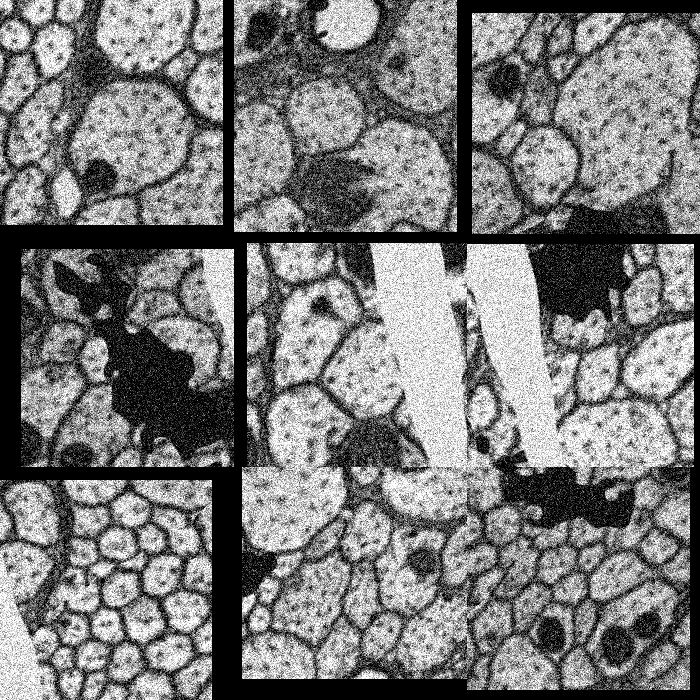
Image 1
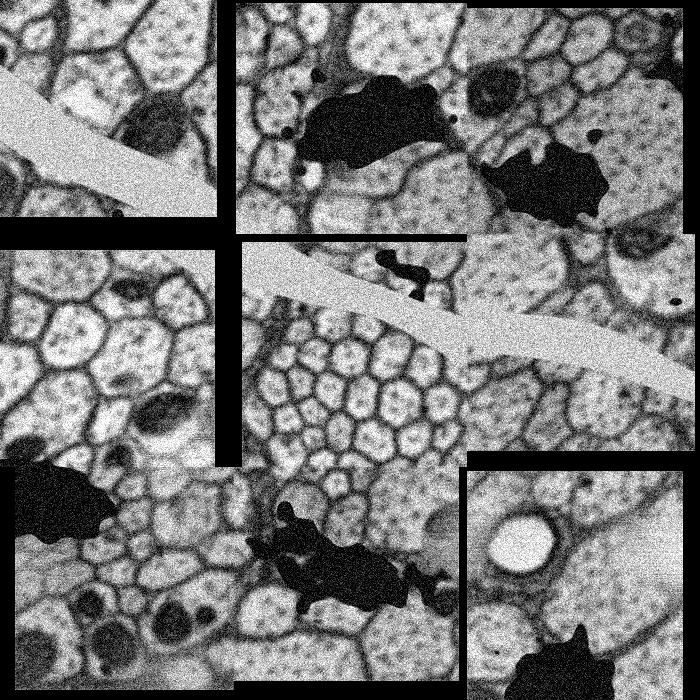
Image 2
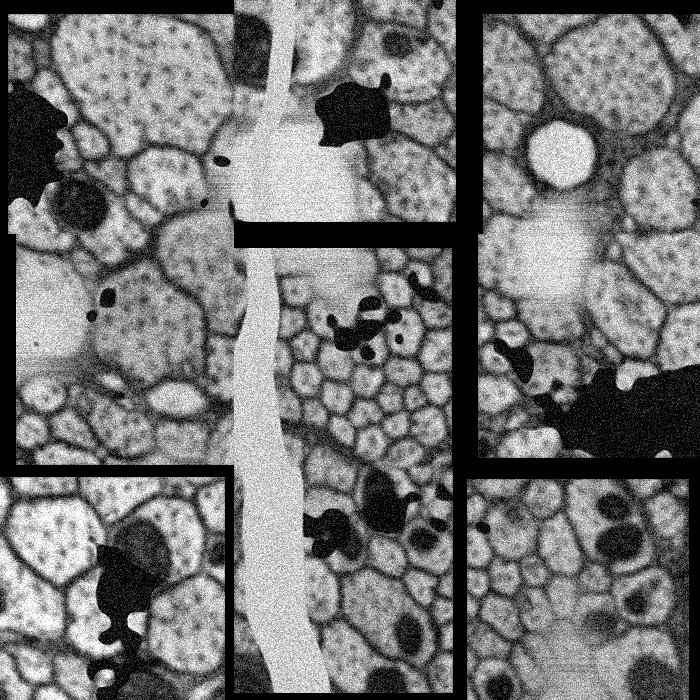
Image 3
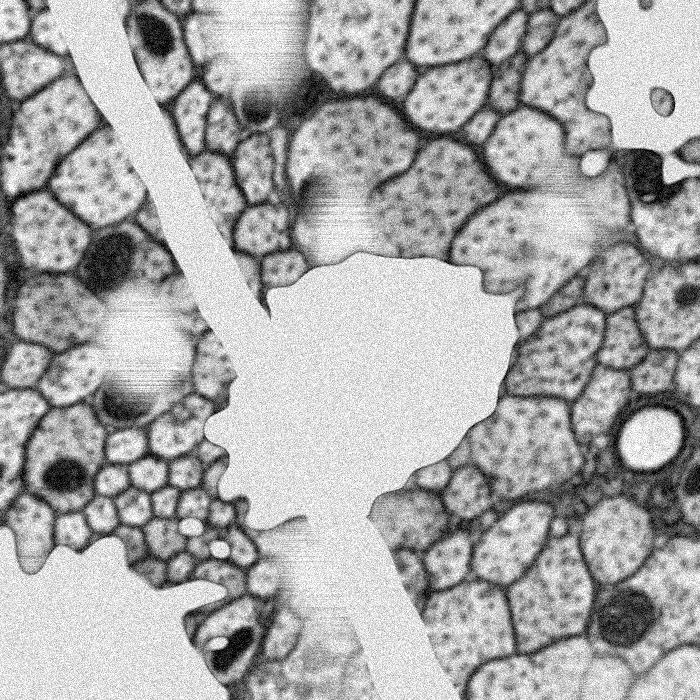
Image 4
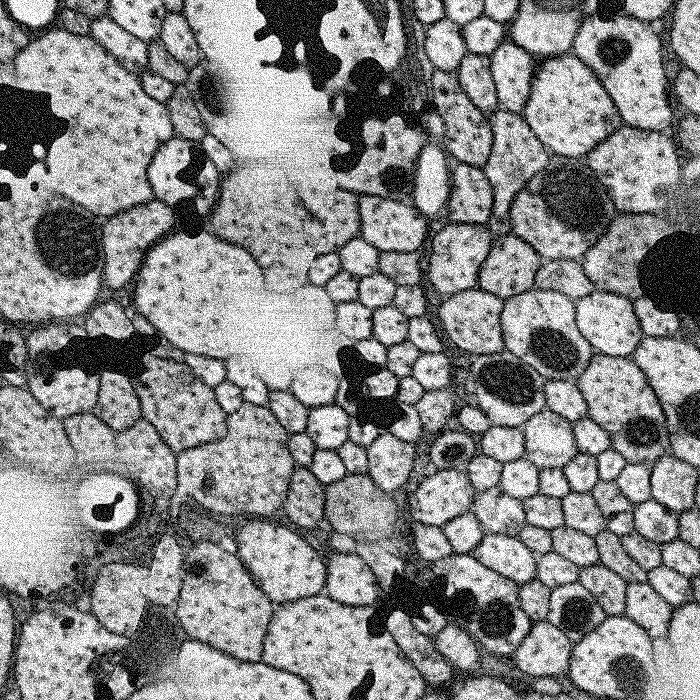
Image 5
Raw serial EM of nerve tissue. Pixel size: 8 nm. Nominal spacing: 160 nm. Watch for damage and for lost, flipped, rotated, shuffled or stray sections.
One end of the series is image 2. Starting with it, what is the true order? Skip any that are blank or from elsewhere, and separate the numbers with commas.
2, 3, 5, 1, 4

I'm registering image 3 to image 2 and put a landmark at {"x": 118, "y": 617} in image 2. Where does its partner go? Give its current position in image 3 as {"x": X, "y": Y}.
{"x": 614, "y": 595}

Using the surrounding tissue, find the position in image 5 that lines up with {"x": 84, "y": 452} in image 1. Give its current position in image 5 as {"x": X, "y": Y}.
{"x": 636, "y": 424}

